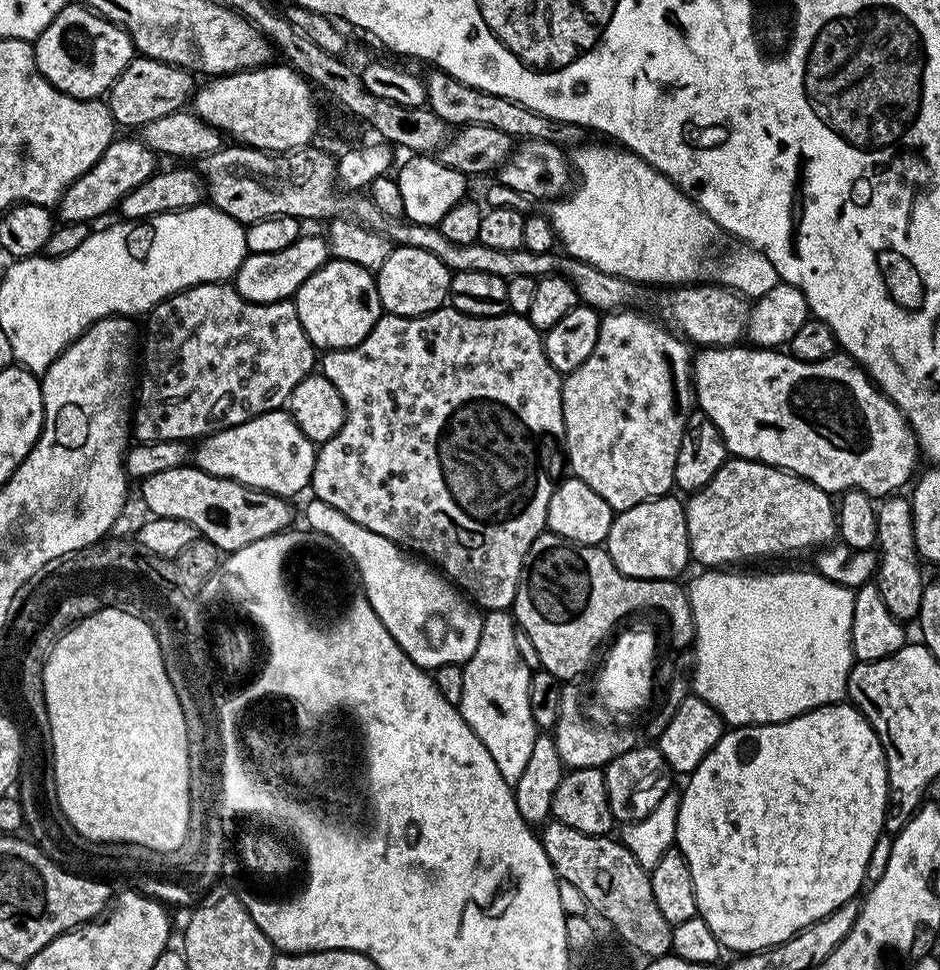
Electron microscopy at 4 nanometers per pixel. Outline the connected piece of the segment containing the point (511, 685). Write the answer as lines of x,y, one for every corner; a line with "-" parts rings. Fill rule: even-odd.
488,610
483,613
483,617
478,646
467,664
463,665
462,698
458,707
470,730
474,730
482,746
486,746
490,758
494,758
494,766
498,766
498,774
502,774
502,778
508,784
516,785
529,764
530,754
533,753
534,742
538,735
534,718
530,718
530,678
533,669
528,668
519,646
516,645
518,625
513,613
508,610

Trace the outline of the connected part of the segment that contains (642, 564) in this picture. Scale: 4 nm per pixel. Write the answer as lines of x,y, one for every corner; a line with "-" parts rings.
676,494
656,496
653,500
638,502
638,506
630,506
613,515
610,534
606,541
606,551
608,557
614,562
614,566
618,566
622,574
643,580
676,580
679,572
690,564
686,514
684,513
685,501
679,498
681,499

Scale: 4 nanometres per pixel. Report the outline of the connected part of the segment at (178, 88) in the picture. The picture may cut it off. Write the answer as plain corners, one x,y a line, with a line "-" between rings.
137,55
122,70
122,74
113,82
106,93
108,109
117,125
125,124
128,128
143,129
144,125
162,118
162,114
179,112
189,103
194,92
193,73
177,64
167,64
149,56

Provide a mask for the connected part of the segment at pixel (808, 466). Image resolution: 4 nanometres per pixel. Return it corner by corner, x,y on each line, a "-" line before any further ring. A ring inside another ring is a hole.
701,347
690,364
699,411
714,422
733,457
782,468
829,494
855,490
873,498
884,498
899,493
900,487
913,479
918,449
912,427
897,404
876,387
872,377
855,360
802,362
784,350
744,347

